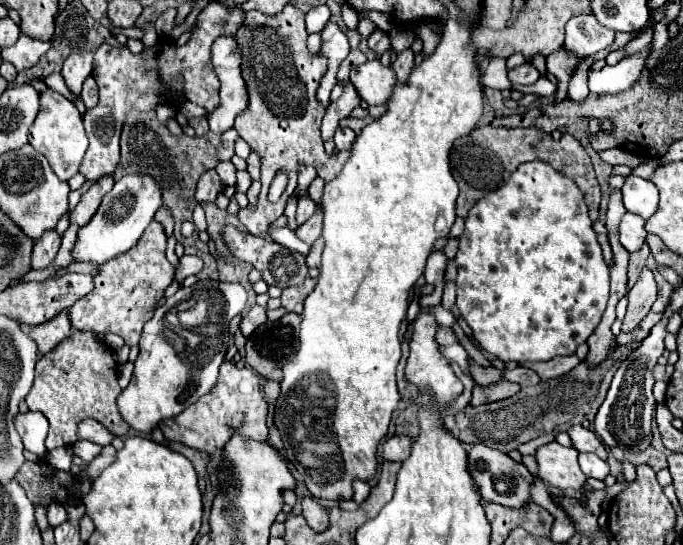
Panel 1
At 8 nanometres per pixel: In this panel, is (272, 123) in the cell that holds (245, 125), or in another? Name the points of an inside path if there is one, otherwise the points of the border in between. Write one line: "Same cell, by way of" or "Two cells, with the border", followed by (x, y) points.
Same cell, by way of (258, 124)

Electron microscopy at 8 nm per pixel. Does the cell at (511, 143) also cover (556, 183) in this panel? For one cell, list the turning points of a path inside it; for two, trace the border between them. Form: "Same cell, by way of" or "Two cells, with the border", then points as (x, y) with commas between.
Two cells, with the border (514, 172), (517, 171), (521, 164), (532, 162), (533, 160), (542, 160), (551, 164), (561, 174), (568, 176), (576, 184)

